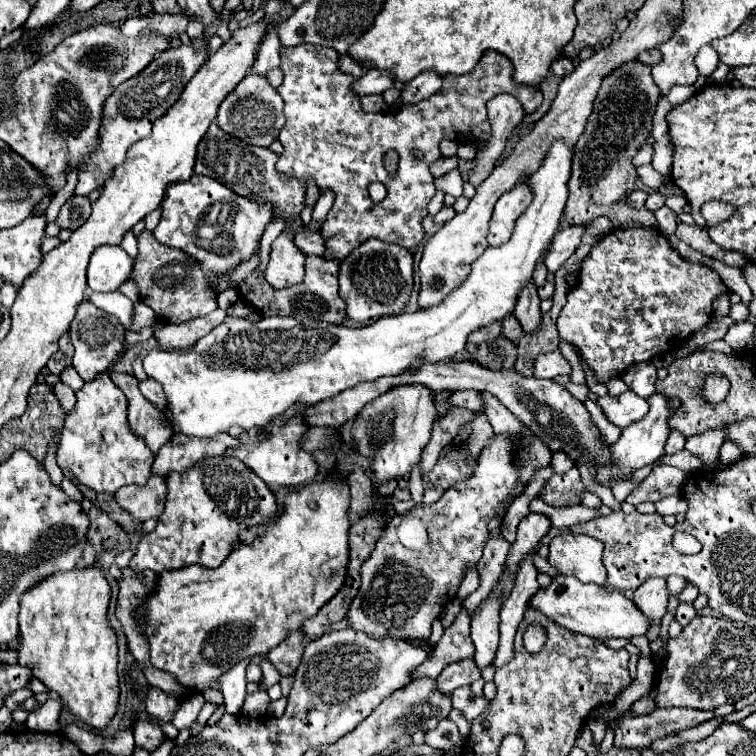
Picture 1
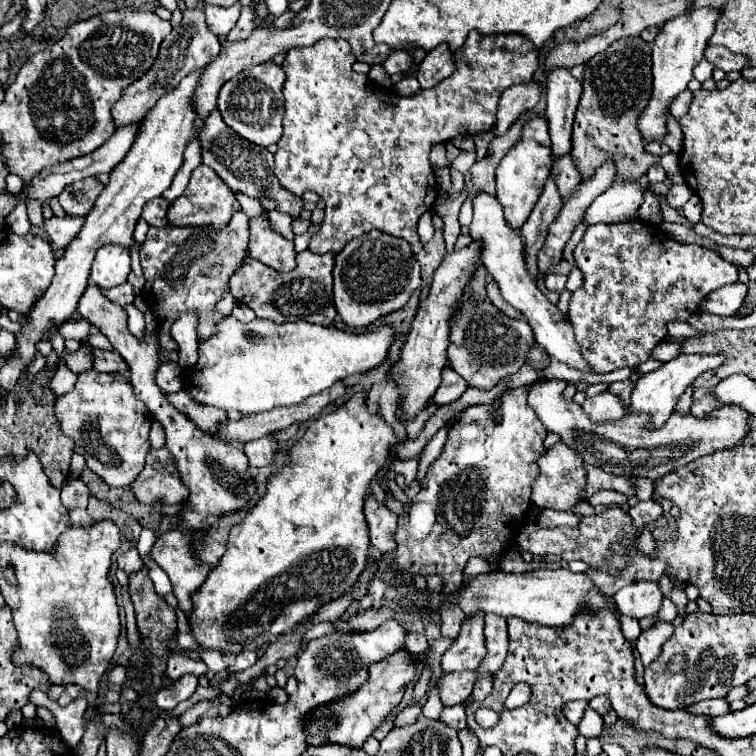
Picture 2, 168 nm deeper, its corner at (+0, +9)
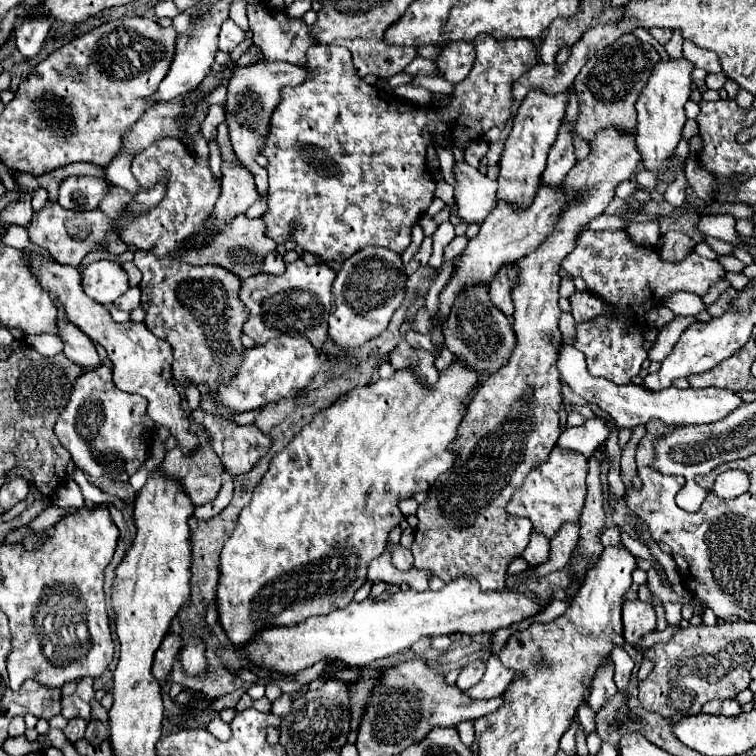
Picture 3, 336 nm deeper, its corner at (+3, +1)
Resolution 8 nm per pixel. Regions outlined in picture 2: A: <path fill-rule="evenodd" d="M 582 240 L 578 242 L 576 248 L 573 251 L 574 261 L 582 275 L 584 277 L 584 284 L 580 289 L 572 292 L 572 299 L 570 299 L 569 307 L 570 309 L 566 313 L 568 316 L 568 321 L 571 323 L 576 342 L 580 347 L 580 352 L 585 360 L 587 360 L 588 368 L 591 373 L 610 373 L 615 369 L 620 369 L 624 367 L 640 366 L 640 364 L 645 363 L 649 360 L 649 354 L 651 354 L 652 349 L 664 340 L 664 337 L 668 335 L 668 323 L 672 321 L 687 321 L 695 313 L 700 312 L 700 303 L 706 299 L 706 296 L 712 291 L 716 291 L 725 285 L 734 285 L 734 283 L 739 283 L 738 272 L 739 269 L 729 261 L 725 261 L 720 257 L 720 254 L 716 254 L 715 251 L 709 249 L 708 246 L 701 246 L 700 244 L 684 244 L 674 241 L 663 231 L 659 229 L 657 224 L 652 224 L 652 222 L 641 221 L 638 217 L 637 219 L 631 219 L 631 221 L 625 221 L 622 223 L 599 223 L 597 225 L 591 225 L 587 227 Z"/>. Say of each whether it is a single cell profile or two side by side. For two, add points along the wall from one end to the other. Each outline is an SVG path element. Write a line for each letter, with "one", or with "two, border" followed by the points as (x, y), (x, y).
A: one

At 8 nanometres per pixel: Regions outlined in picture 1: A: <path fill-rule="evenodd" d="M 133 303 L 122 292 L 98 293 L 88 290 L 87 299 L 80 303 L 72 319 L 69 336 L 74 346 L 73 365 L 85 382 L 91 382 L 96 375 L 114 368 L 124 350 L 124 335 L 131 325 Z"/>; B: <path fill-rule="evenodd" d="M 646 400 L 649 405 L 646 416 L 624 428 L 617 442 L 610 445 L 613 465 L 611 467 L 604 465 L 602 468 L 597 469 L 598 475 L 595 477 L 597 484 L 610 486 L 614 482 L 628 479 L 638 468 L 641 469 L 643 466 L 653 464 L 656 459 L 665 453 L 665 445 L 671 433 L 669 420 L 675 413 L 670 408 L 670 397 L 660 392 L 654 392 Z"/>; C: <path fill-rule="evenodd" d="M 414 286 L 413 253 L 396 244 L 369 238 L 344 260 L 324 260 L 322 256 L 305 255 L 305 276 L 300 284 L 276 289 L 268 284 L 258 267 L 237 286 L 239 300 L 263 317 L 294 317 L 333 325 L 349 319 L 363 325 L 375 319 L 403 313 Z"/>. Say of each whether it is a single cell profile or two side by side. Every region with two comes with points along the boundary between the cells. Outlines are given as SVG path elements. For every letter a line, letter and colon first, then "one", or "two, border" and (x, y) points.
A: two, border (86, 299), (89, 299), (127, 328)
B: one
C: two, border (339, 261), (337, 276), (338, 295), (344, 303), (346, 317)

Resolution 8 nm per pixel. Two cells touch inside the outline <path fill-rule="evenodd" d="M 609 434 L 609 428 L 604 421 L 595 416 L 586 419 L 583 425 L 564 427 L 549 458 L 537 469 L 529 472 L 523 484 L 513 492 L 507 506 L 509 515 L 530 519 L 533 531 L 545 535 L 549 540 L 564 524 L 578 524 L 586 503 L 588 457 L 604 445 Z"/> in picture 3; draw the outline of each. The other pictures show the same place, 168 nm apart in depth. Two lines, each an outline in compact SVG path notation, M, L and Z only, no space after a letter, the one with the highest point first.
M594 416L592 419L586 419L583 425L564 427L555 446L588 458L598 447L604 445L609 434L609 428L604 421Z
M556 446L545 463L529 472L523 484L513 492L507 506L509 515L530 519L535 533L541 533L547 539L552 539L564 524L578 524L580 521L586 503L587 473L587 457Z

